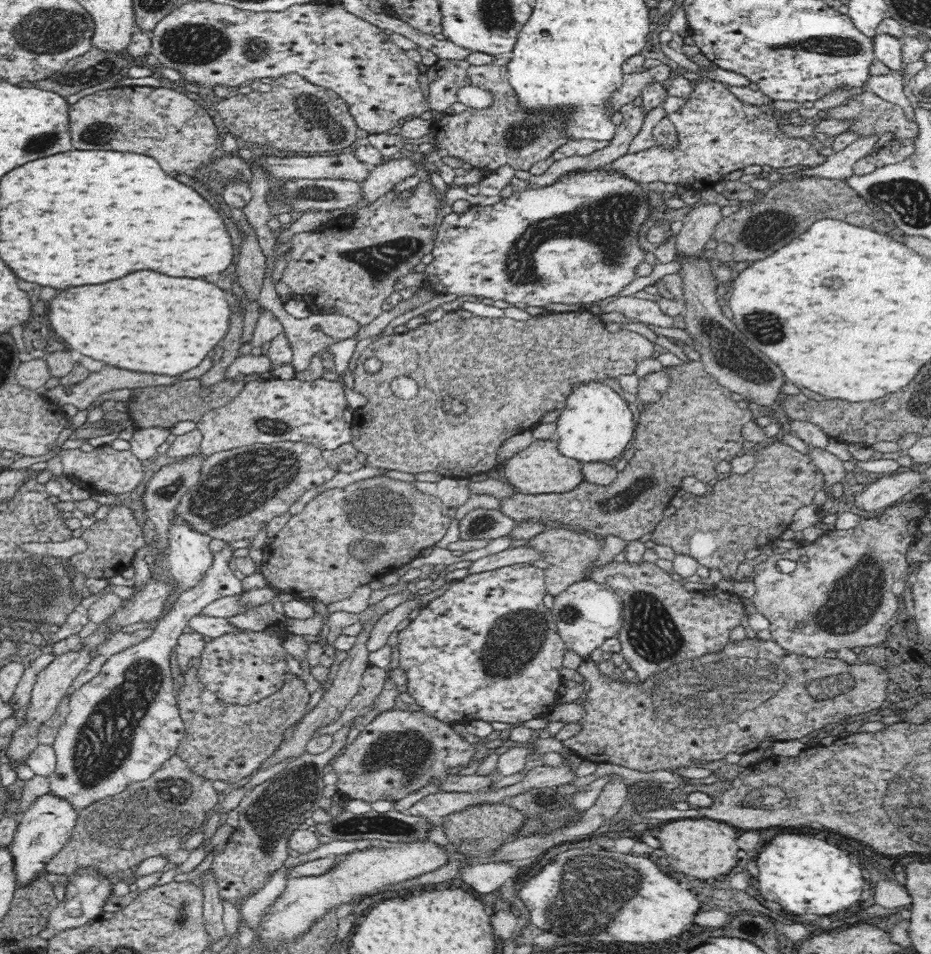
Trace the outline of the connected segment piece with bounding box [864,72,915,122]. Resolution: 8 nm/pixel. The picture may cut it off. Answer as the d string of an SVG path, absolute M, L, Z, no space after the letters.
M892 72L882 76L869 75L864 83L864 89L872 91L886 102L900 105L904 110L906 119L910 122L915 121L914 110L911 108L908 98L904 95L902 81L898 75Z

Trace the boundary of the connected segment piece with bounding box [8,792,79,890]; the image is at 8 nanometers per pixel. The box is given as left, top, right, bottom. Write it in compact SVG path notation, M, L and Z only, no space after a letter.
M48 793L37 798L26 812L18 817L19 826L8 850L14 862L16 888L27 887L45 872L48 862L71 840L79 812L66 801Z

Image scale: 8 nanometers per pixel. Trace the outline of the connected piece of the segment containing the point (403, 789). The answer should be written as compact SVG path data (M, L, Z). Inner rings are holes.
M394 707L378 714L369 723L361 724L356 739L347 747L343 747L344 752L329 764L329 770L336 774L334 785L341 796L348 797L354 802L368 804L377 800L395 803L406 798L408 794L424 788L432 780L445 777L451 768L470 766L476 749L475 745L456 733L449 723L443 723L424 711L411 712Z

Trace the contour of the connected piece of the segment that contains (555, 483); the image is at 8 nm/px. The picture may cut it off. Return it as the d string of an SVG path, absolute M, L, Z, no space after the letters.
M534 440L502 464L504 483L524 495L560 494L574 490L583 482L582 464L568 458L557 447L557 441Z

